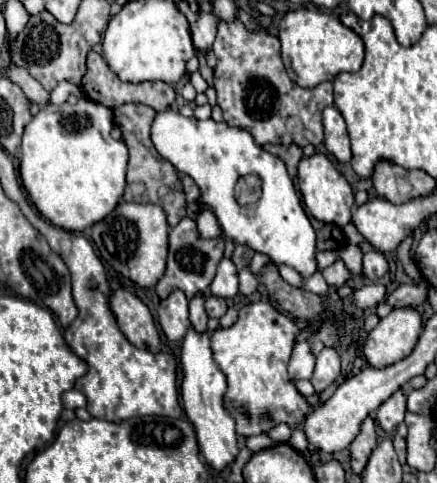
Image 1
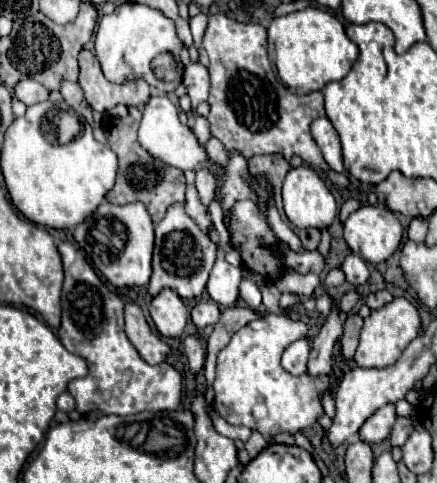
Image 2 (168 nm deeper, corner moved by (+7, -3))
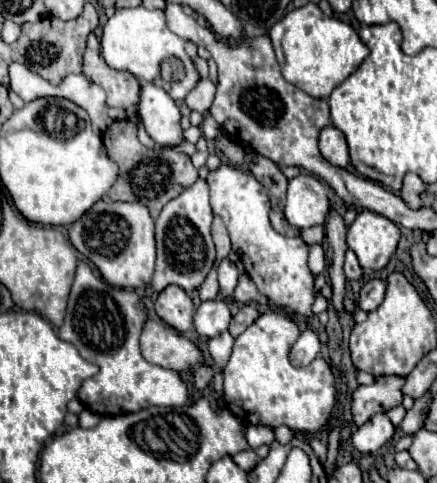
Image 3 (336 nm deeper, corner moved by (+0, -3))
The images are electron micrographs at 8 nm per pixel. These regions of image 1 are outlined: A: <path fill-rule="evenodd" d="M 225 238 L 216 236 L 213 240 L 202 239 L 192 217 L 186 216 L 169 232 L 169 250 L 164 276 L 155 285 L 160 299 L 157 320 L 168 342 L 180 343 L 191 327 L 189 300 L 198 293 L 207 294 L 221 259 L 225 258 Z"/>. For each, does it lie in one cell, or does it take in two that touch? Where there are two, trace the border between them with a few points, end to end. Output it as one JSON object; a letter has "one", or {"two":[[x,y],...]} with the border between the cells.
{"A":{"two":[[189,299],[176,288],[160,300]]}}

